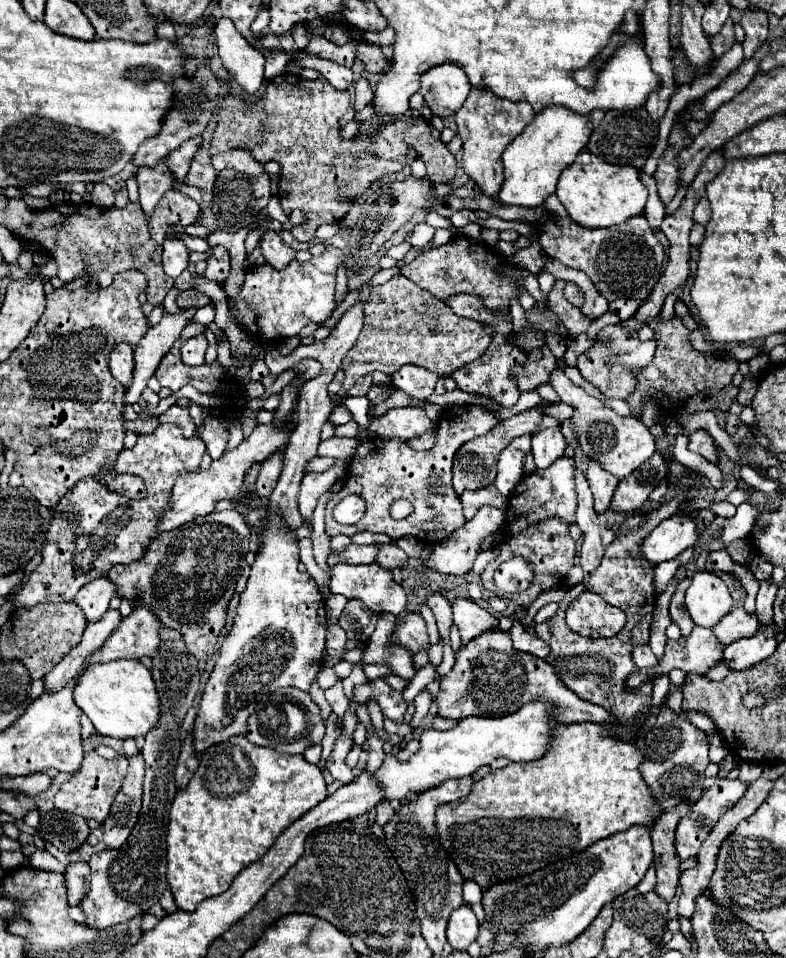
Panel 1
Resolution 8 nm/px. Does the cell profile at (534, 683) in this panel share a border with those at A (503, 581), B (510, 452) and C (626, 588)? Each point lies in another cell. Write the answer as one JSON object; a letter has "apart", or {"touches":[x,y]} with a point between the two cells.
{"A":"apart","B":"apart","C":{"touches":[583,698]}}

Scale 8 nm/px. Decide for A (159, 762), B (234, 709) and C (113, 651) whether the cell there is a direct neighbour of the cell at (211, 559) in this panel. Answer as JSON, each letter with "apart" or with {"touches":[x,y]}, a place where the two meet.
{"A":{"touches":[188,651]},"B":{"touches":[218,642]},"C":{"touches":[152,612]}}

